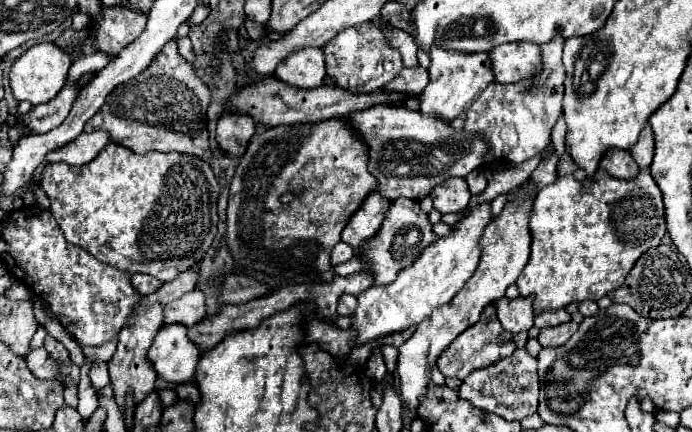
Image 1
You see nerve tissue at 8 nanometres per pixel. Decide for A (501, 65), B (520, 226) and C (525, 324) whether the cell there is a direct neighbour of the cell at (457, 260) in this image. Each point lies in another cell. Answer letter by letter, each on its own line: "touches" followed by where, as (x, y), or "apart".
A: apart
B: touches (466, 281)
C: apart

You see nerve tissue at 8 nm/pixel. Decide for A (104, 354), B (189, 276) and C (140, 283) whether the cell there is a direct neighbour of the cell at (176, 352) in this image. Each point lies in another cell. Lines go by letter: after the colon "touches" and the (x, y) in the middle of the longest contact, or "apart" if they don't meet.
A: apart
B: touches (148, 351)
C: apart

